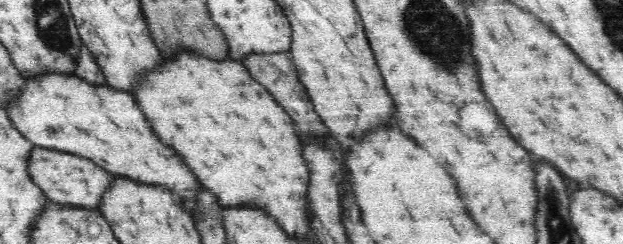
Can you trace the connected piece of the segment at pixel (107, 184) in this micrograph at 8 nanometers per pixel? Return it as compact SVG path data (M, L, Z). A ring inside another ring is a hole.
M39 145L33 149L33 155L31 155L31 175L53 203L71 208L83 207L96 213L100 213L97 211L99 205L103 205L105 195L113 189L117 181L111 173L105 173L101 167L87 161L85 157L75 157L71 153L45 149Z

